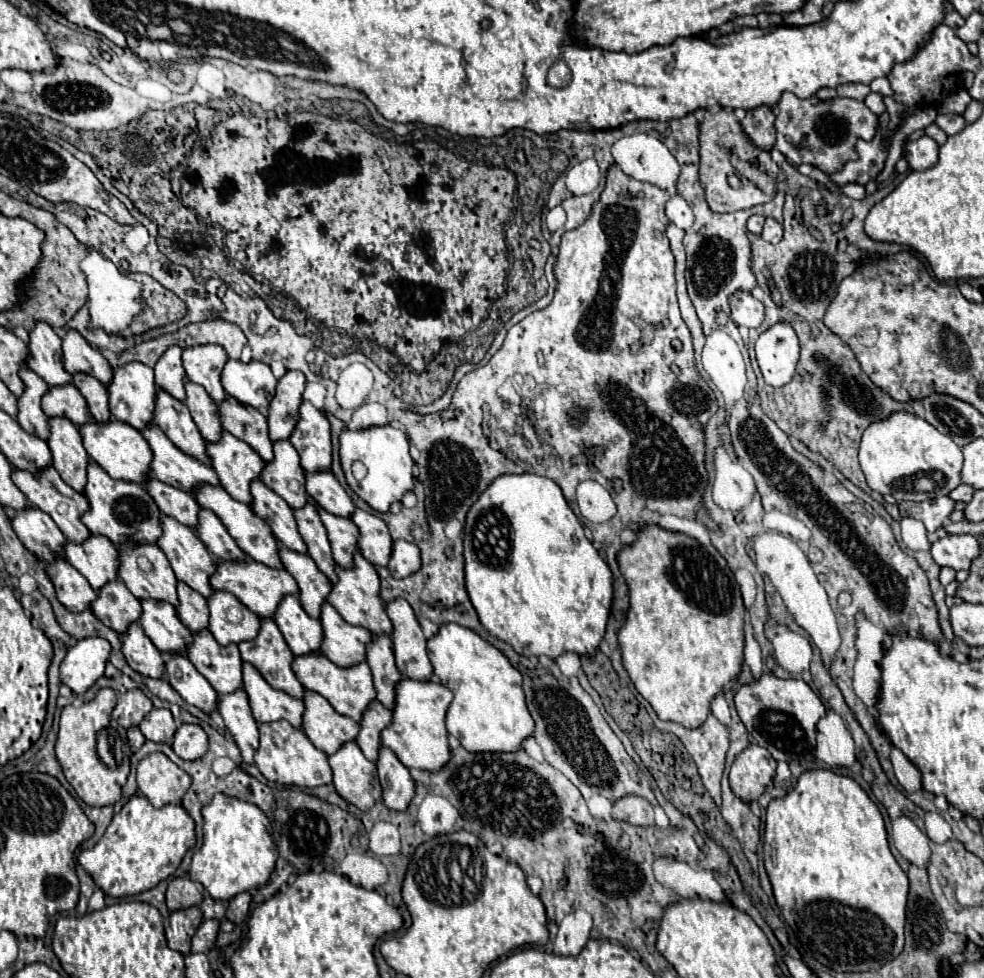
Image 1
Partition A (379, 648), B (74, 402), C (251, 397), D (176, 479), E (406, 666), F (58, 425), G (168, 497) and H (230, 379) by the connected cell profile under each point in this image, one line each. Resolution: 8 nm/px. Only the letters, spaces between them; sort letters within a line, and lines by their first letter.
A
B
C H
D
E
F
G

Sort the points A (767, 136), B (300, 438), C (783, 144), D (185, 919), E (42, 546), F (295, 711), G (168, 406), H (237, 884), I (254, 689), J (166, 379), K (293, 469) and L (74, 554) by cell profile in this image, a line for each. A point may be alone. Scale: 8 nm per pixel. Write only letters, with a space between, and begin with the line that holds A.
A
B
C
D
E
F I
G
H
J
K
L

